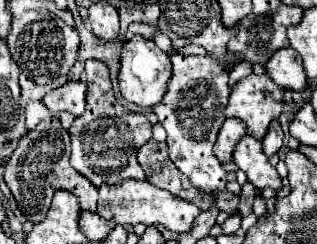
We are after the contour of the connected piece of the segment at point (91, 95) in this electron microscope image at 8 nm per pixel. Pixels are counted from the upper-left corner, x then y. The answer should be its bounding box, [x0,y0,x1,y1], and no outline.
[70,60,152,188]

